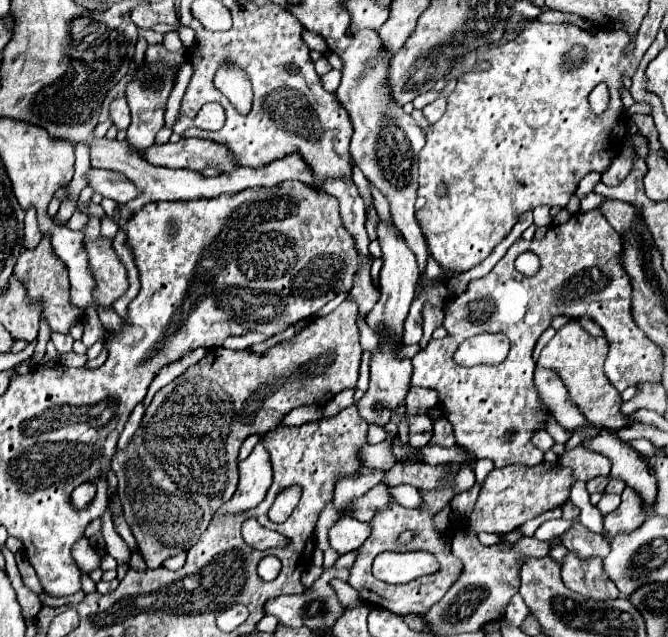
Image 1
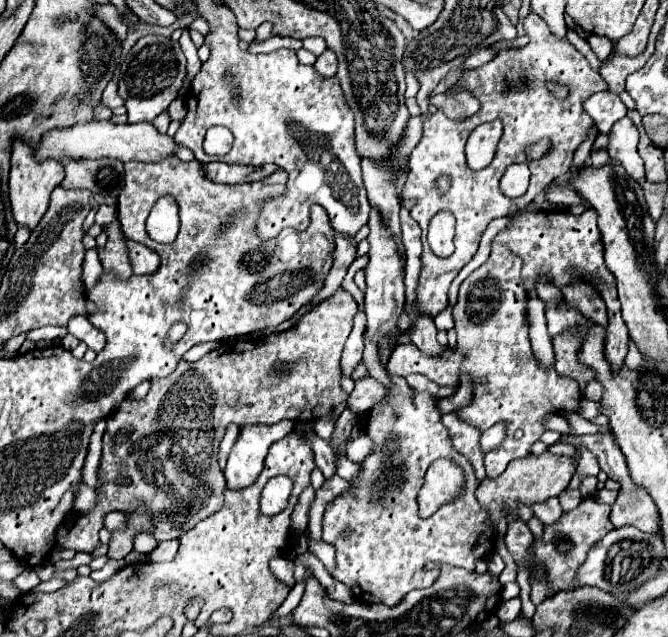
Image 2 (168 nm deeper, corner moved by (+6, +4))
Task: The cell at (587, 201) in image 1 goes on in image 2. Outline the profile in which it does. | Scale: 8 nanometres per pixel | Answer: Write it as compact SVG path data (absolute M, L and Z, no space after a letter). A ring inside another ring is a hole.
M447 306L443 312L437 314L435 326L437 326L439 330L451 330L451 328L453 328L453 316L451 316L451 308L449 308L449 306Z

